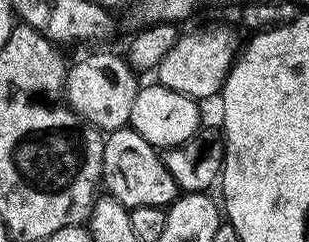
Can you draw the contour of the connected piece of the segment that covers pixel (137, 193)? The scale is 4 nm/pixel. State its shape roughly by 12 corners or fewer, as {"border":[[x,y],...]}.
{"border":[[133,128],[107,137],[105,193],[129,211],[180,197],[163,155]]}

